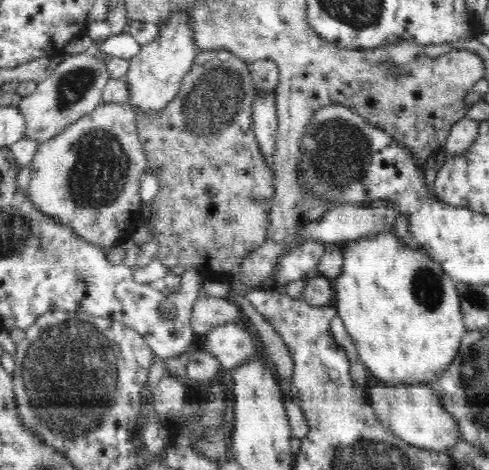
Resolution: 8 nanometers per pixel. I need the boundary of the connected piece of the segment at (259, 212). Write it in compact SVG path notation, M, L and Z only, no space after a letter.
M200 50L196 55L194 64L188 70L186 76L182 79L181 88L177 98L174 98L162 112L156 114L144 114L139 110L135 110L136 128L138 129L138 138L142 143L144 153L149 168L157 175L160 185L158 196L151 201L154 214L150 222L152 222L159 244L157 257L166 268L173 266L182 266L185 271L196 271L202 275L202 280L212 280L226 282L231 276L232 270L237 269L239 264L253 250L260 248L266 243L268 224L270 224L270 208L273 205L275 192L275 173L266 165L264 155L260 152L258 141L252 132L253 126L253 106L256 100L256 89L253 87L253 80L249 68L241 58L231 54L229 50Z

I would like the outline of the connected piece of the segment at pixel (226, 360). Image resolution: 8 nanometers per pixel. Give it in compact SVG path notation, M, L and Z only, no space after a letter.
M241 322L215 326L204 335L202 349L213 354L224 370L236 368L255 357L256 340Z

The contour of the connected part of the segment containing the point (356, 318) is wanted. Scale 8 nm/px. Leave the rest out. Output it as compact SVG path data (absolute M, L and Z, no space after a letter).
M393 226L389 230L380 232L372 237L365 237L356 241L346 243L341 248L342 261L344 268L338 278L333 279L333 288L335 292L333 305L336 307L337 315L343 320L343 324L348 334L352 337L353 344L358 352L360 360L365 364L368 370L368 376L377 379L377 382L384 384L424 384L428 385L430 380L440 376L450 366L450 362L456 358L460 348L462 336L466 334L466 327L463 323L463 316L460 306L460 297L457 291L458 282L451 276L448 276L439 264L432 260L427 254L411 242L410 246L401 244L395 236Z

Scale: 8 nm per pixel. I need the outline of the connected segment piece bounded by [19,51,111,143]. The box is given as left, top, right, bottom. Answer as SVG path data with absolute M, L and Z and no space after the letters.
M93 51L64 55L64 60L54 66L48 78L37 83L35 92L20 102L19 109L26 123L24 136L40 143L58 136L70 124L100 106L110 78L105 60L96 58Z

